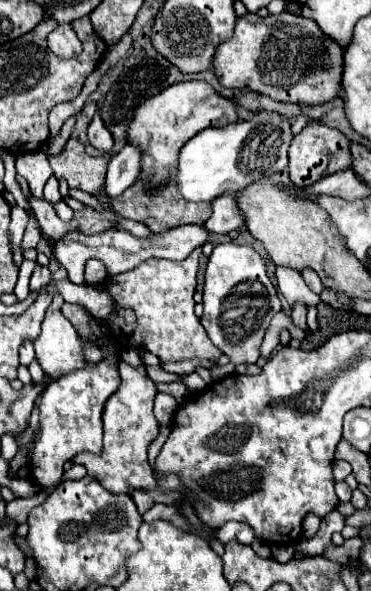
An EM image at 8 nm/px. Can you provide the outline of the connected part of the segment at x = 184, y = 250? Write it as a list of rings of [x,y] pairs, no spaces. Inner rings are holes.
[[[187,224],[183,228],[173,228],[171,232],[155,234],[151,238],[135,238],[121,230],[105,230],[101,234],[81,234],[67,232],[61,240],[53,244],[53,258],[69,272],[69,280],[77,285],[87,285],[83,280],[83,268],[89,258],[97,258],[107,266],[109,274],[121,274],[137,268],[147,258],[167,258],[167,260],[185,260],[197,246],[203,246],[209,240],[211,232],[203,224]]]

